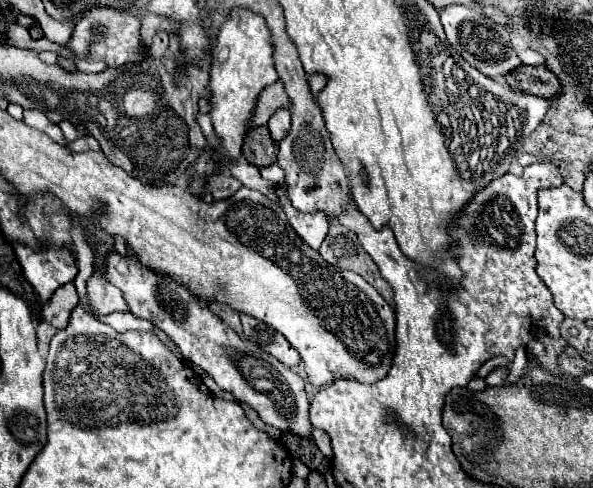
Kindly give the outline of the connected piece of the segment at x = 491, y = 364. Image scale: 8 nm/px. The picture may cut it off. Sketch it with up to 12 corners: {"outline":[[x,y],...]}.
{"outline":[[493,357],[478,370],[475,377],[485,378],[498,367],[509,364],[506,357]]}

